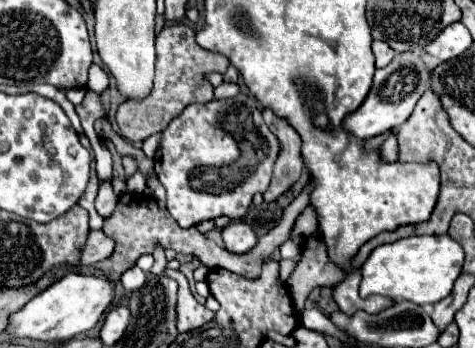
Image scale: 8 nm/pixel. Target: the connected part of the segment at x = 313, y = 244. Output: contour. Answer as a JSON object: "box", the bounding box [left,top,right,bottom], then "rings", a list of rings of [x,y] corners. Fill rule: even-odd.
{"box":[287,237,343,311],"rings":[[[321,237],[307,239],[303,247],[303,259],[287,279],[295,309],[303,311],[305,299],[313,287],[333,287],[339,279],[343,279],[343,271],[329,261]]]}

